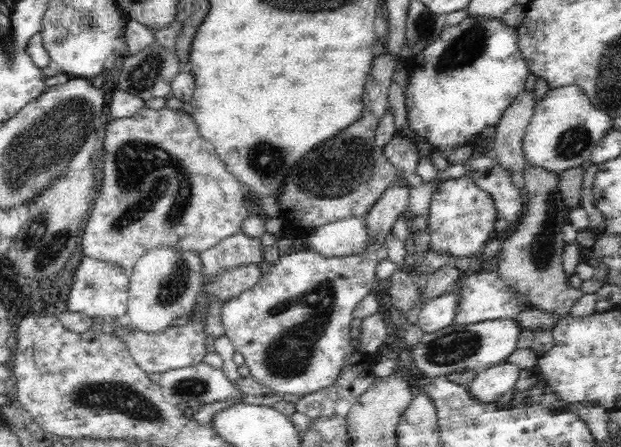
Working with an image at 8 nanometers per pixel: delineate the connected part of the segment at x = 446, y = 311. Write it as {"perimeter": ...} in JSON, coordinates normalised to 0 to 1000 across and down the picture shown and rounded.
{"perimeter":[[[720,653],[688,673],[673,702],[673,725],[683,745],[697,745],[731,723],[739,658]]]}

